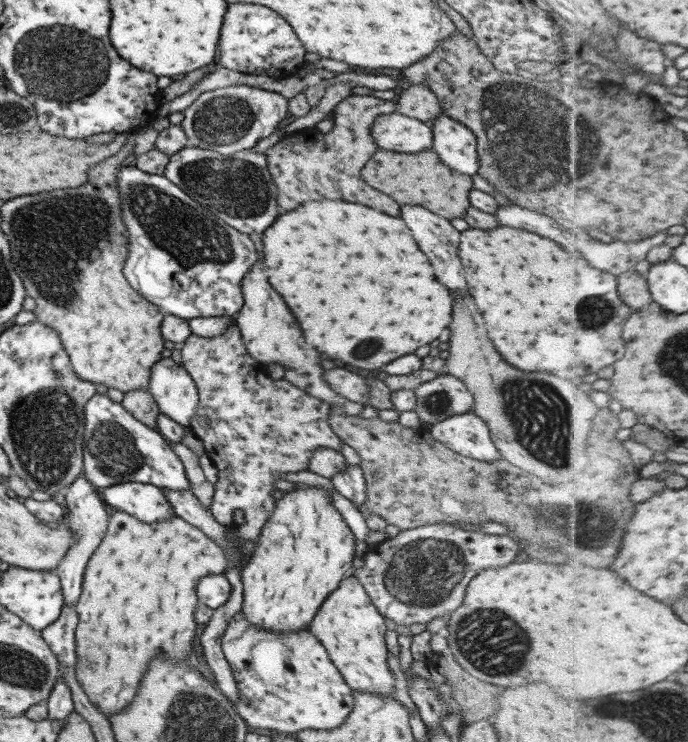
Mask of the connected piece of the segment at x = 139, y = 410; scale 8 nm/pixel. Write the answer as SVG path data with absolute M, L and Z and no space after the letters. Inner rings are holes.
M149 389L128 391L121 402L136 420L158 432L157 419L161 413Z

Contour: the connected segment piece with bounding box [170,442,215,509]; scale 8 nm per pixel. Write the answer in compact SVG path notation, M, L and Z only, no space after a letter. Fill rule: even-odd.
M170 442L170 445L183 462L186 478L190 481L190 489L195 498L200 501L200 504L210 509L215 495L215 483L206 478L199 463L199 456L182 442Z

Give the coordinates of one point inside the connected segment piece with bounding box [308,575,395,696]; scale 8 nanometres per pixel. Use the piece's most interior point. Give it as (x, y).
(349, 626)

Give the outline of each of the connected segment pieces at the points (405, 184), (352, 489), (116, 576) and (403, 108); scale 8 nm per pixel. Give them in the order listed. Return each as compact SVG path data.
M378 148L362 168L361 177L376 190L392 196L398 204L424 206L430 208L432 212L438 212L438 216L446 216L450 220L463 218L465 210L471 206L469 201L469 192L473 189L471 176L450 172L450 168L446 168L446 164L442 164L432 150L406 156Z
M348 465L331 479L334 490L338 491L344 498L349 498L355 506L359 506L366 500L367 486L360 465Z
M116 511L109 518L102 542L88 560L81 595L75 604L79 616L75 630L77 679L89 701L107 718L133 702L150 660L162 657L178 662L193 658L192 640L197 625L193 614L200 604L195 593L198 581L203 576L224 573L226 568L225 552L182 517L174 515L162 523L143 523L131 514Z
M404 85L397 102L396 112L430 124L433 118L443 114L438 97L426 86Z

